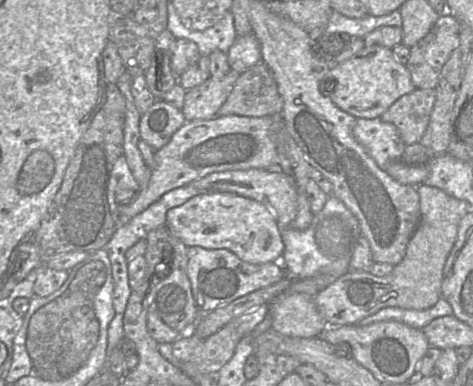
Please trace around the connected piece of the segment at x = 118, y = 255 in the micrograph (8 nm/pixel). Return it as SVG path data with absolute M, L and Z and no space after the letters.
M190 185L172 189L171 191L168 191L167 193L162 195L160 199L151 204L144 211L134 216L130 221L125 224L119 225L112 239L106 244L104 249L108 254L109 260L111 262L112 276L114 282L113 307L115 310L115 316L108 328L107 358L112 353L112 351L119 345L119 343L125 338L123 319L129 297L132 293L128 279L128 261L125 256L127 250L135 245L138 241L145 240L150 231L162 226L166 226L166 214L168 210L182 205L194 196L200 194L208 194L211 192L215 191L197 189Z

